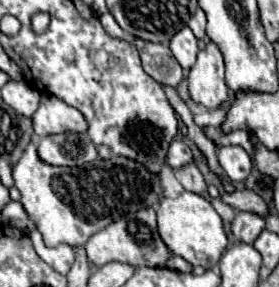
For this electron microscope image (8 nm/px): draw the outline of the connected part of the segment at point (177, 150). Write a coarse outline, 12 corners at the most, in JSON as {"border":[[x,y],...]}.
{"border":[[173,140],[167,150],[167,164],[179,168],[193,160],[183,140]]}

